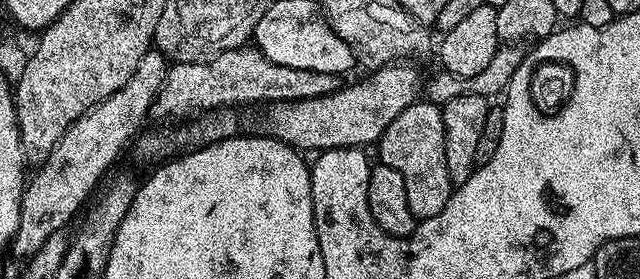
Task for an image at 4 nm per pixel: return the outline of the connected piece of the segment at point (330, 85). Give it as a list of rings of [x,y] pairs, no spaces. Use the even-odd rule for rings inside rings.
[[[245,44],[236,50],[215,54],[206,62],[178,62],[171,65],[166,80],[152,101],[151,117],[192,120],[201,114],[225,108],[252,106],[255,102],[297,102],[321,98],[340,89],[341,79],[326,72],[306,72],[274,64],[262,51]]]

